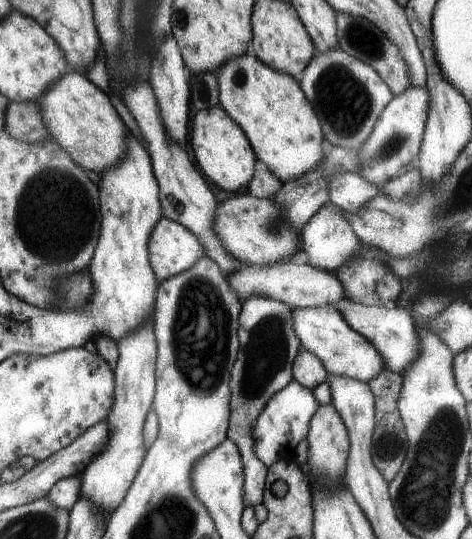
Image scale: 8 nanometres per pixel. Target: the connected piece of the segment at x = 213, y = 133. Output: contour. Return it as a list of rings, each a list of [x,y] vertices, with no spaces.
[[[218,104],[212,108],[194,110],[190,122],[190,146],[194,150],[194,160],[202,174],[226,192],[240,193],[252,180],[255,164],[258,160],[248,137],[237,122]]]

